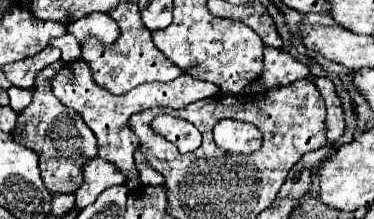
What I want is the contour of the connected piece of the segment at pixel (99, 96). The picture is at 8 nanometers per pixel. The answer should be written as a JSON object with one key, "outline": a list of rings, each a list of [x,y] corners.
{"outline":[[[84,59],[66,63],[62,67],[62,71],[58,75],[54,75],[52,79],[52,93],[70,109],[74,109],[84,121],[86,125],[94,131],[96,139],[98,139],[98,157],[106,159],[108,163],[116,165],[118,171],[122,171],[122,175],[126,175],[126,187],[134,189],[140,185],[138,179],[138,171],[134,167],[134,149],[138,147],[138,137],[130,131],[128,127],[128,119],[134,113],[140,113],[144,109],[152,109],[152,107],[172,107],[172,109],[182,109],[198,99],[210,97],[218,93],[218,87],[214,87],[212,83],[206,81],[198,81],[192,79],[190,75],[180,75],[178,79],[170,81],[170,83],[142,83],[138,87],[134,87],[132,91],[124,93],[124,95],[112,95],[110,91],[98,87],[90,75],[90,67],[84,63]]]}

